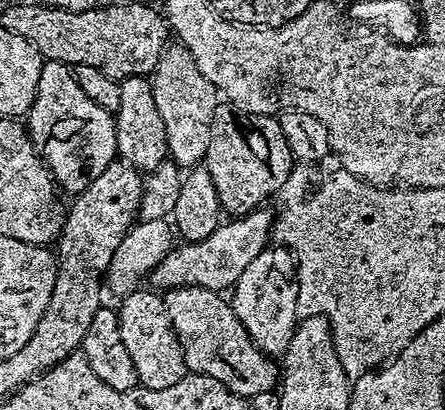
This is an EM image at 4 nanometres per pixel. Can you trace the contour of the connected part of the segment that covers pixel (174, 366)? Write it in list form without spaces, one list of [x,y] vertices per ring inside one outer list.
[[[136,289],[130,295],[122,296],[120,307],[117,307],[119,317],[119,328],[121,329],[121,341],[125,341],[125,350],[133,360],[133,369],[137,369],[140,387],[148,387],[150,391],[169,389],[169,385],[177,385],[187,374],[187,362],[181,349],[181,341],[169,321],[167,305],[162,294],[154,295],[151,291]]]

